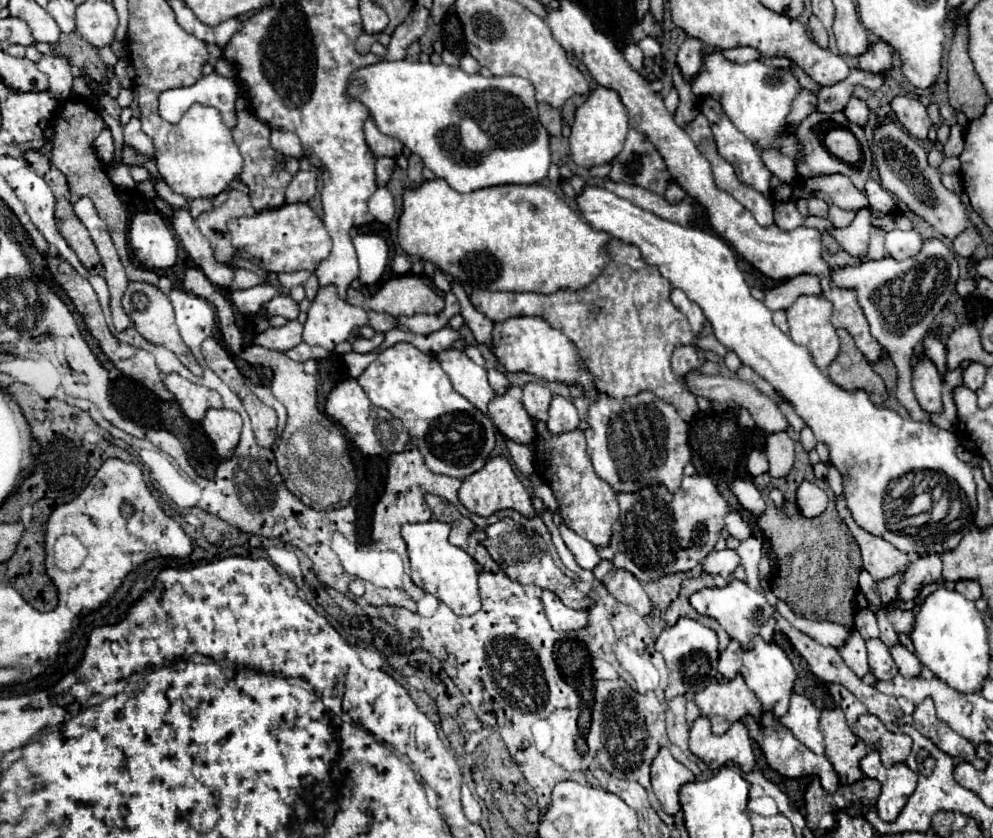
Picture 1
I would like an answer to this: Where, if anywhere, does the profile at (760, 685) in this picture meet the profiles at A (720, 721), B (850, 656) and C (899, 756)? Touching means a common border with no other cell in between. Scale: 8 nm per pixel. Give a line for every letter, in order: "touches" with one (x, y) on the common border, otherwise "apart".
A: touches (749, 689)
B: apart
C: apart

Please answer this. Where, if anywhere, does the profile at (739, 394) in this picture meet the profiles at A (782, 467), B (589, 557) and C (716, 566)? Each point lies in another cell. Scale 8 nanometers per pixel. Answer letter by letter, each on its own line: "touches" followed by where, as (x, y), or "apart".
A: touches (777, 432)
B: apart
C: apart

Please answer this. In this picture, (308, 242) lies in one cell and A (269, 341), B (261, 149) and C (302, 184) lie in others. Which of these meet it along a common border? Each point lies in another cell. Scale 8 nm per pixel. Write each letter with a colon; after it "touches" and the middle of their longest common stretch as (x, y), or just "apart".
A: apart
B: touches (270, 207)
C: touches (297, 201)

